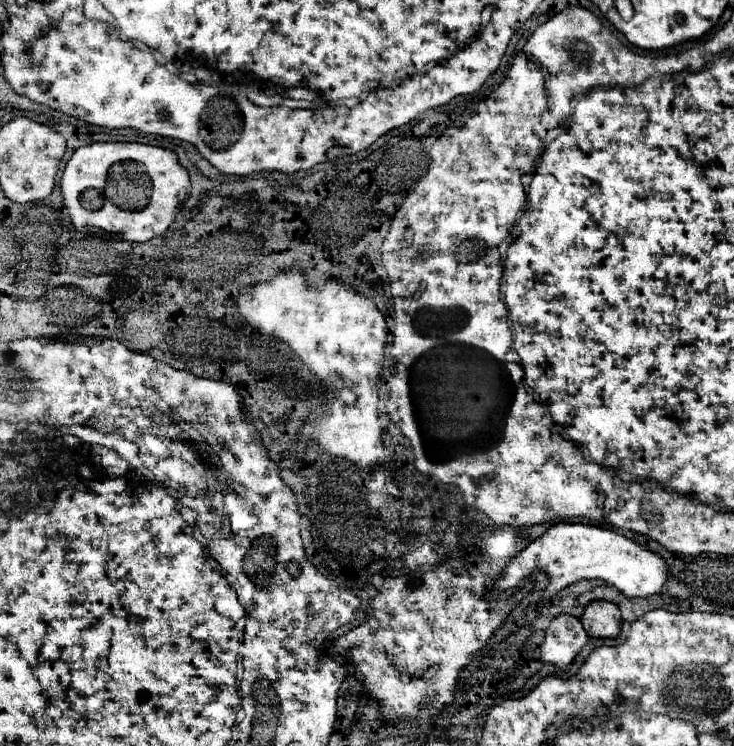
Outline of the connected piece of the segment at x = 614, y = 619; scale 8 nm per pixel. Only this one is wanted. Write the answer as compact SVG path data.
M592 601L582 615L582 625L594 639L614 639L620 633L620 609L610 601Z

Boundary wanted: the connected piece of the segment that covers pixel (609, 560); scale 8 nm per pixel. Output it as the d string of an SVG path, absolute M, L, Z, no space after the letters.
M558 523L550 527L540 539L532 541L524 551L520 551L508 563L508 567L504 569L502 577L494 583L494 587L496 591L516 589L524 581L528 581L530 575L536 571L544 571L550 577L550 585L542 593L544 599L550 599L560 589L580 579L606 581L616 589L620 589L626 597L636 599L636 597L648 597L660 593L668 581L670 565L662 555L644 549L642 545L634 543L632 539L616 531L602 529L596 525L582 525L582 523Z

